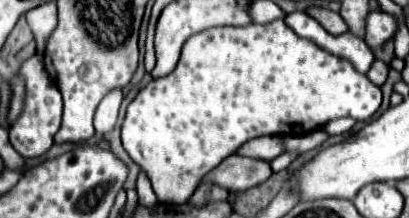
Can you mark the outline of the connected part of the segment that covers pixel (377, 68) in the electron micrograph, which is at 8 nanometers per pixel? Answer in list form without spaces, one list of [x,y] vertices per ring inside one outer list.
[[[376,60],[368,72],[368,78],[374,82],[374,84],[384,84],[386,78],[388,78],[388,64],[384,64],[382,60]]]

